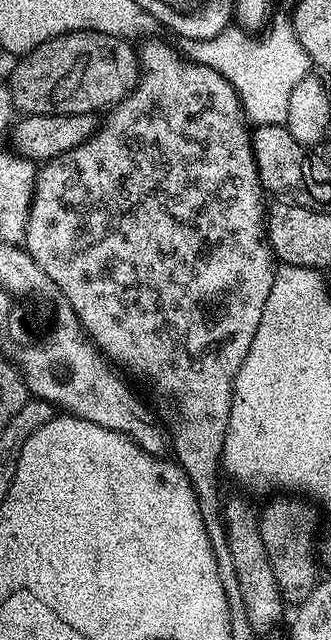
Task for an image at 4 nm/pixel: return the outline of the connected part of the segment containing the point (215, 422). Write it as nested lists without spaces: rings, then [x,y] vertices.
[[[152,40],[145,43],[139,49],[138,59],[142,67],[142,79],[137,85],[135,91],[127,98],[121,100],[119,104],[111,109],[108,118],[108,125],[101,127],[91,139],[87,140],[82,146],[78,146],[74,150],[70,150],[66,154],[56,156],[54,159],[47,161],[47,164],[39,171],[36,181],[36,195],[33,197],[32,210],[28,219],[28,230],[24,235],[23,247],[30,254],[30,258],[34,258],[34,262],[46,274],[46,278],[50,278],[50,282],[54,282],[57,293],[66,303],[72,307],[71,315],[79,320],[80,326],[90,337],[91,343],[96,345],[105,357],[109,359],[116,358],[120,362],[129,364],[132,368],[141,368],[146,375],[152,376],[152,380],[164,392],[169,392],[174,399],[180,400],[180,404],[184,407],[184,425],[177,430],[176,436],[174,432],[174,452],[176,448],[175,463],[184,469],[184,473],[188,475],[188,480],[192,483],[192,489],[196,494],[198,502],[198,510],[202,514],[202,526],[206,526],[206,538],[210,538],[210,550],[218,550],[220,544],[226,543],[226,530],[224,529],[224,510],[222,507],[222,495],[220,496],[220,464],[222,465],[222,457],[224,455],[224,438],[228,435],[230,429],[230,414],[232,413],[232,398],[236,391],[236,376],[240,373],[242,362],[246,358],[246,354],[250,350],[250,342],[254,342],[254,334],[258,330],[258,322],[262,322],[262,310],[266,306],[266,298],[270,298],[270,290],[272,283],[276,277],[276,268],[274,267],[274,257],[272,255],[272,246],[268,242],[266,235],[266,203],[264,204],[264,196],[266,197],[266,189],[260,183],[260,175],[256,169],[256,159],[252,153],[252,132],[246,123],[244,110],[240,106],[238,98],[232,84],[229,83],[224,76],[218,74],[214,69],[205,64],[193,62],[190,64],[186,60],[182,60],[174,51],[168,50],[164,45],[156,43]]]

